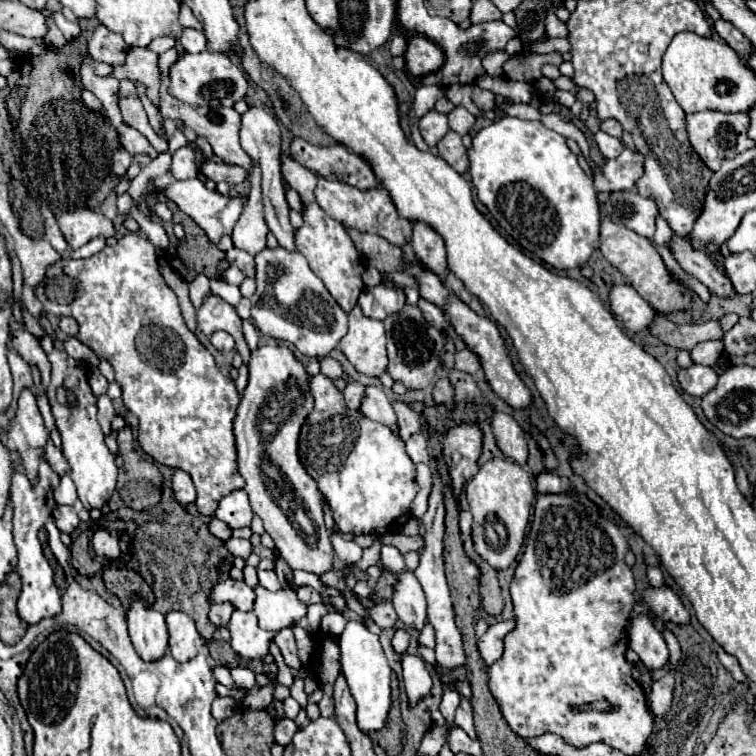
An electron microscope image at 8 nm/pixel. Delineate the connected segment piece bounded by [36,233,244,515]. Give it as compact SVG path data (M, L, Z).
M128 233L116 245L104 247L100 253L96 253L96 255L92 255L88 259L60 259L60 261L56 261L54 265L48 267L44 281L36 289L36 297L44 305L44 311L46 313L74 317L78 321L78 335L76 335L76 339L80 343L84 343L86 347L90 347L100 359L110 361L110 365L116 371L116 381L122 387L124 405L140 421L140 427L138 427L138 443L140 443L140 447L156 463L166 465L166 467L174 467L174 469L182 469L182 471L186 471L192 477L192 481L194 481L194 485L198 489L196 507L198 507L198 511L202 515L214 515L214 511L218 507L218 501L222 497L226 497L234 489L242 489L244 487L244 479L240 477L240 471L238 471L238 465L236 465L236 441L234 441L234 433L232 433L232 421L236 417L236 409L238 409L238 403L240 403L238 391L236 391L234 383L230 379L226 379L218 371L218 367L214 363L214 357L204 349L204 345L196 339L196 335L186 329L184 319L182 319L182 313L180 313L180 305L176 301L176 293L172 293L172 289L168 287L168 283L164 281L164 277L160 277L160 269L158 269L158 261L156 261L156 251L154 251L154 245L150 243L148 237L138 235L138 233Z

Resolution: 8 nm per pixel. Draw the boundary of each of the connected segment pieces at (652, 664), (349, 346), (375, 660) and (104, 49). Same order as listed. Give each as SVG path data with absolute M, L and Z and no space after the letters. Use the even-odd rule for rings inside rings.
M638 615L630 621L628 639L630 639L630 649L638 653L640 661L646 665L648 671L662 669L668 663L670 659L668 645L662 633L656 631L656 627L646 615Z
M360 307L348 313L348 333L340 339L338 349L364 375L380 377L388 367L384 325L364 317Z
M348 621L344 633L338 637L338 645L340 645L340 671L344 673L348 681L348 689L356 699L356 707L358 707L356 709L358 727L364 733L378 731L384 727L390 709L390 675L392 675L380 639L378 635L370 633L364 625L356 621Z
M96 29L88 41L88 53L94 61L102 61L108 65L120 65L124 63L124 57L128 53L128 45L124 39L108 29Z

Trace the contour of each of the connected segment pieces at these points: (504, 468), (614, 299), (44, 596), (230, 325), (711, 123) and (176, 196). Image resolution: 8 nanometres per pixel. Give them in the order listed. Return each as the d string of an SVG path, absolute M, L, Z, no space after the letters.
M492 459L484 463L478 473L466 485L466 497L470 505L472 521L472 541L476 553L492 565L496 571L504 571L514 563L526 536L526 525L530 517L530 505L534 499L534 489L528 471L518 463L508 459Z
M628 285L612 287L610 307L624 329L632 333L646 331L648 325L652 325L652 317L656 317L656 311Z
M42 459L40 461L40 479L36 485L28 481L28 477L20 471L12 475L10 487L10 501L14 505L14 545L18 549L18 565L16 573L22 579L22 593L18 597L18 615L26 625L36 625L46 617L60 615L60 593L54 585L54 573L50 569L48 559L42 553L42 545L38 541L38 531L50 519L56 503L52 491L58 487L60 477L50 469L50 465Z
M212 295L204 301L204 305L198 309L198 329L208 337L216 331L226 331L234 337L238 353L245 365L250 361L250 349L240 333L240 317L236 315L236 309L222 301L220 297Z
M702 111L702 113L692 113L686 115L686 123L688 123L688 139L694 147L694 151L700 155L700 159L706 163L706 167L710 167L712 171L716 171L722 163L722 159L732 159L736 155L740 155L742 151L750 149L752 145L748 145L748 115L746 113L720 113L720 111Z
M170 173L168 175L162 175L162 177L156 177L156 189L162 191L168 199L172 199L188 217L192 217L208 235L208 239L212 243L220 243L220 239L224 235L232 235L232 229L238 221L238 217L242 215L244 211L244 205L248 201L248 195L236 195L236 197L230 197L230 195L222 195L218 191L212 191L208 189L200 179L186 179L186 181L178 181L174 179Z

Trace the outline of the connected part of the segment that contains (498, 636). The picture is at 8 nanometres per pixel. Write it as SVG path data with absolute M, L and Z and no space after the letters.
M514 619L490 625L488 631L480 637L480 655L484 657L486 665L492 665L492 663L496 663L500 659L500 655L502 655L502 639L512 629L514 629Z

